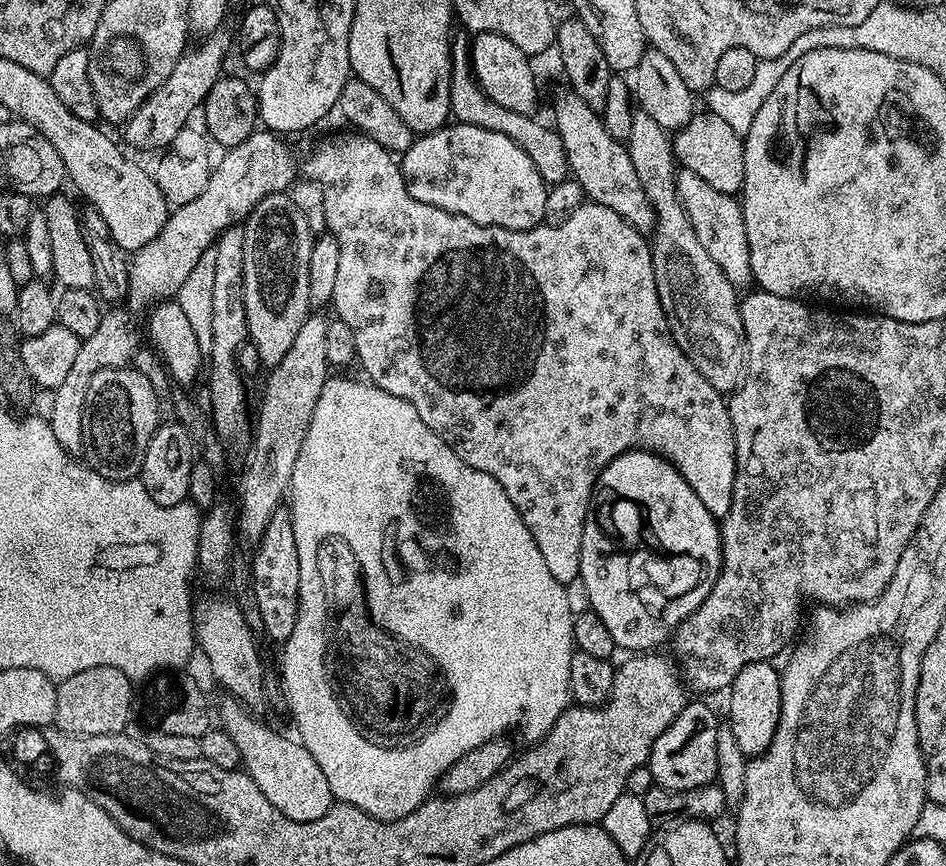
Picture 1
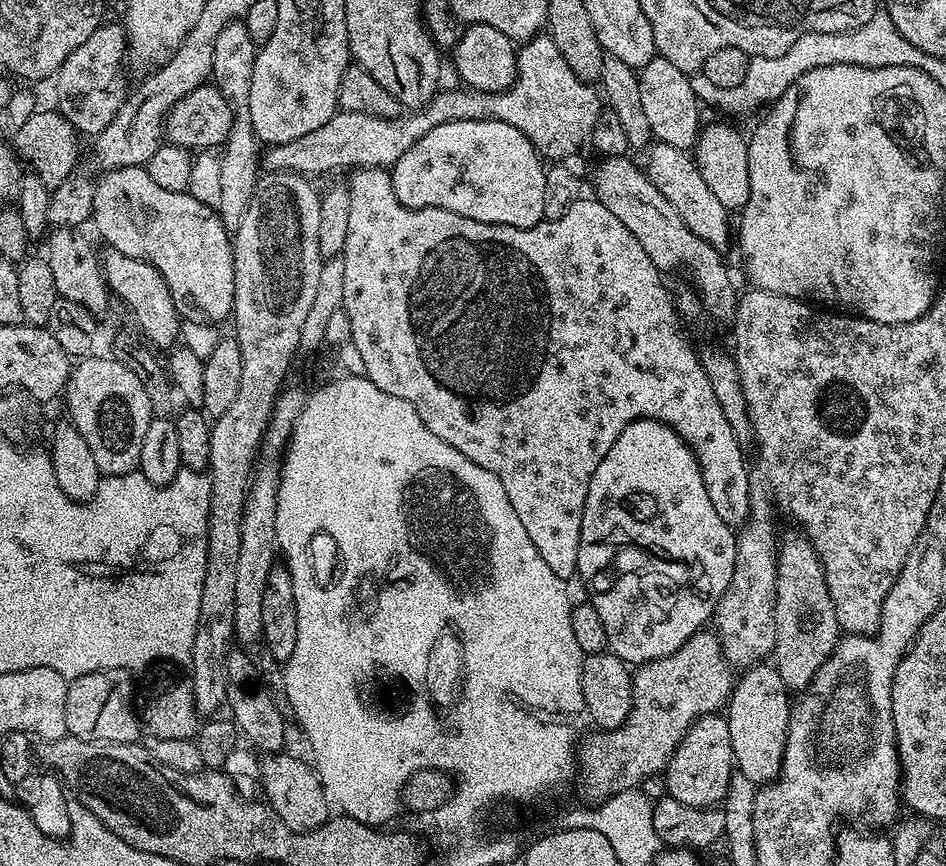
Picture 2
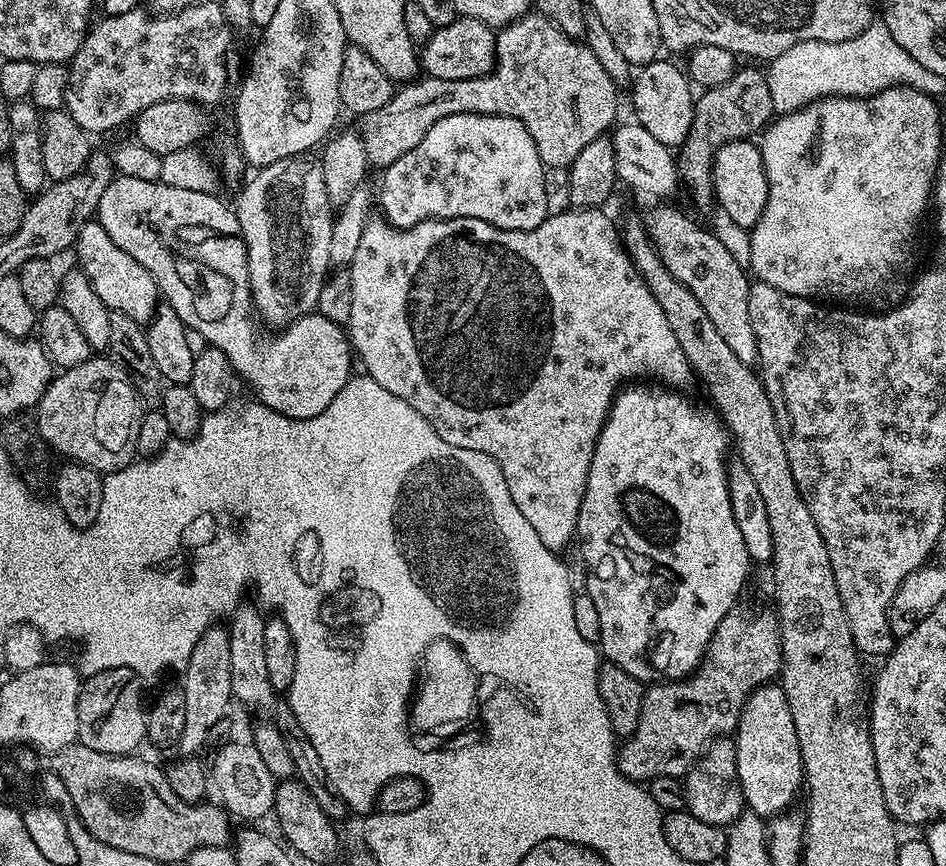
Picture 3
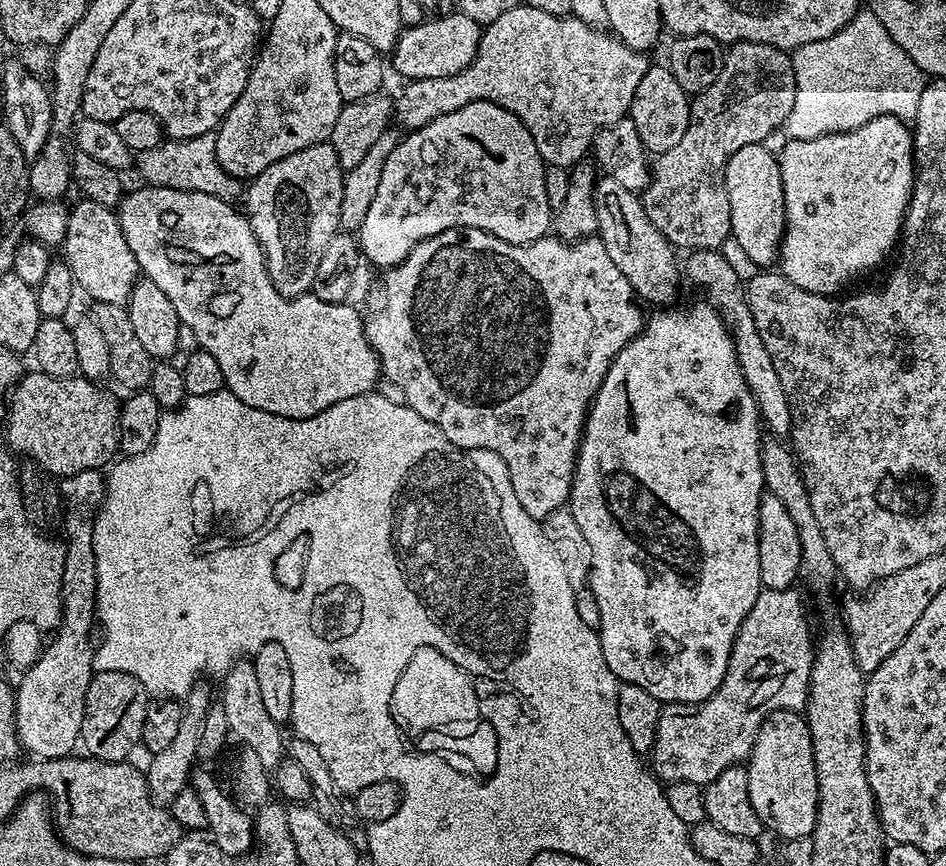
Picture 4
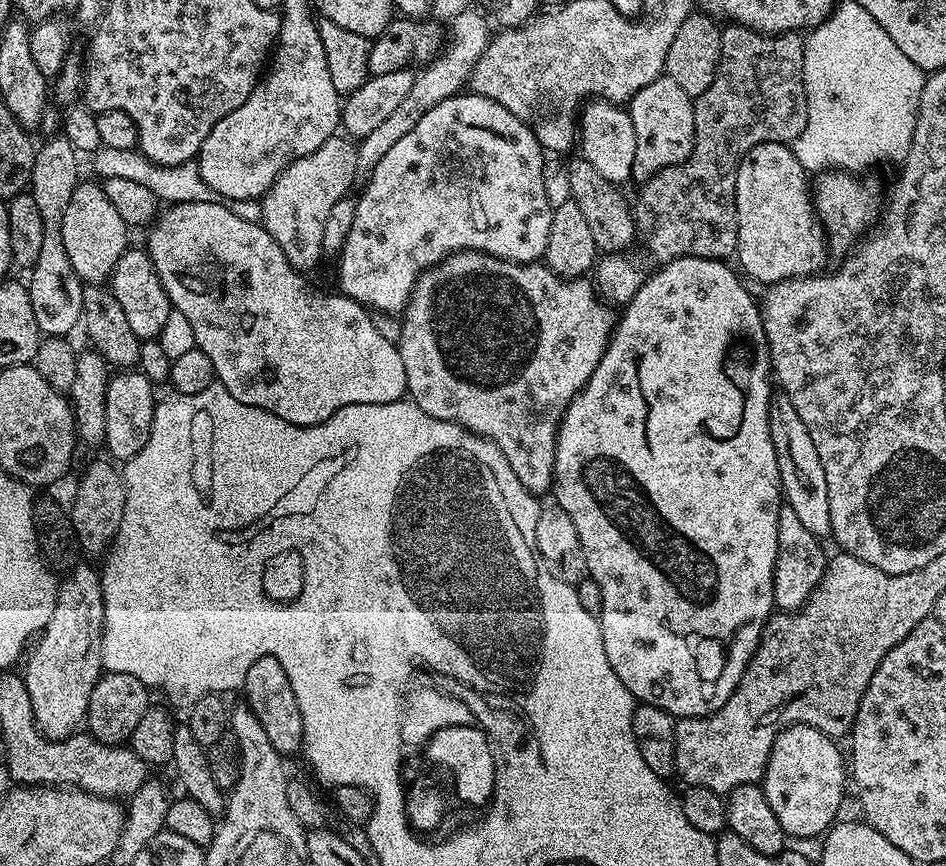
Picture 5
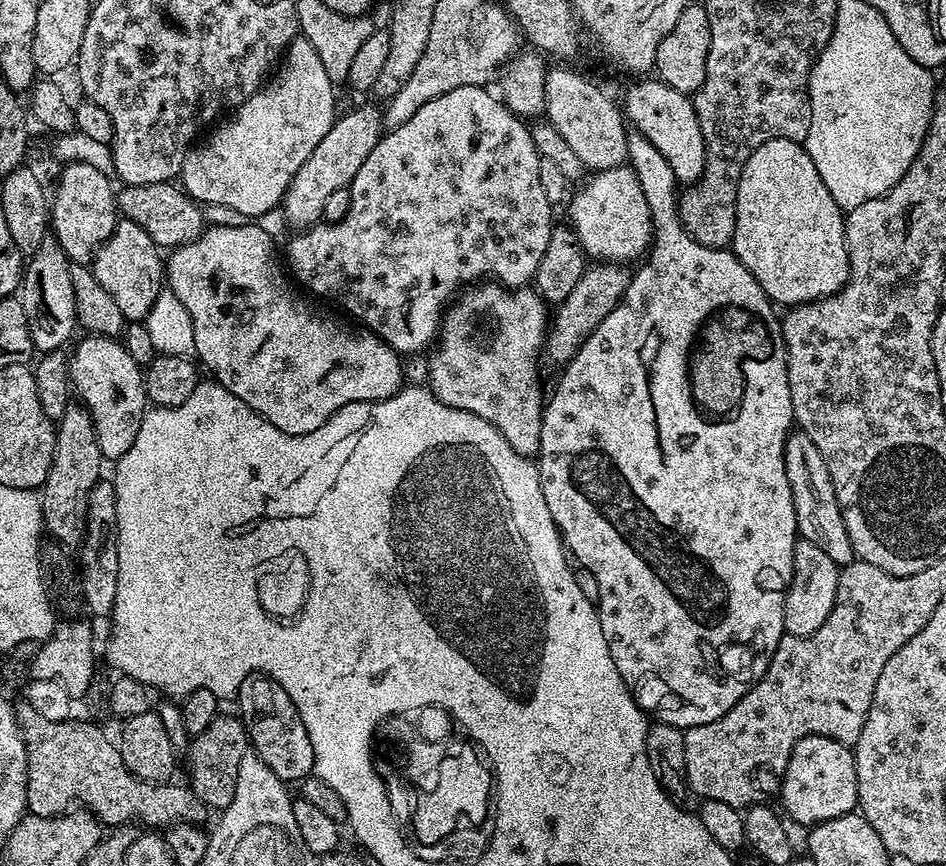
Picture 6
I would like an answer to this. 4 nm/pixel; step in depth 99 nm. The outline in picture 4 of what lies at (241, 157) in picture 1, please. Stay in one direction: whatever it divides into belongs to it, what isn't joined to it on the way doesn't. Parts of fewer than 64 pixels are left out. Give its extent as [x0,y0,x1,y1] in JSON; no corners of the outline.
[394,2,650,169]

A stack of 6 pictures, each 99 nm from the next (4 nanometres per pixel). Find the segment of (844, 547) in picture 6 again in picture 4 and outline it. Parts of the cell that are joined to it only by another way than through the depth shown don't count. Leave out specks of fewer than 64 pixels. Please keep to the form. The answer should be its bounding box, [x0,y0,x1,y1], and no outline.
[682,251,791,438]

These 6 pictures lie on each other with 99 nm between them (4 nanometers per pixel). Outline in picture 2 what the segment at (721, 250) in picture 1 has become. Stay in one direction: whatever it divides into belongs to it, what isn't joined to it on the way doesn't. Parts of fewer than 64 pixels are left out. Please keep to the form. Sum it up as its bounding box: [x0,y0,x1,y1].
[646,142,734,250]

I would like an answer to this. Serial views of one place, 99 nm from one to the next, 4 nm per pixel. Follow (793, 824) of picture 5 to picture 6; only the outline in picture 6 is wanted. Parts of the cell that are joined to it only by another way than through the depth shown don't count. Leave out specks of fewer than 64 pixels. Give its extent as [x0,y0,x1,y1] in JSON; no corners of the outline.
[778,736,858,826]

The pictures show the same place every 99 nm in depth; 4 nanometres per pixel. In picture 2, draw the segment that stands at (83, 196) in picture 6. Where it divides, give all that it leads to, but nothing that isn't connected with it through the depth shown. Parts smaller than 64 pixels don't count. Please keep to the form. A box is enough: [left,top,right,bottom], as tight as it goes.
[102,247,182,349]

